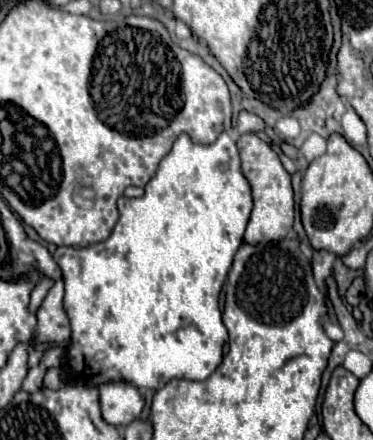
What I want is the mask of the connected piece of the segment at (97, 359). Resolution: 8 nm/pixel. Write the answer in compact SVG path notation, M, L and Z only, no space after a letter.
M180 134L178 140L174 142L172 150L162 158L154 178L146 184L144 196L140 196L140 198L122 196L118 200L118 210L120 210L120 218L118 218L108 240L104 240L100 244L92 244L88 248L58 246L56 252L52 254L56 264L62 270L64 310L66 310L66 316L68 316L70 328L72 328L70 344L66 348L66 364L64 364L66 374L62 380L68 384L84 384L84 386L100 386L104 382L128 382L136 388L152 388L152 390L160 390L160 386L168 384L172 378L202 382L222 362L222 348L228 340L228 332L222 324L218 296L220 296L224 278L232 266L232 258L242 244L242 236L244 236L244 230L246 230L246 224L248 224L248 218L252 212L250 184L240 170L240 156L238 156L238 148L236 148L234 140L228 134L222 134L214 144L202 146L202 144L194 144L188 138L188 134Z

